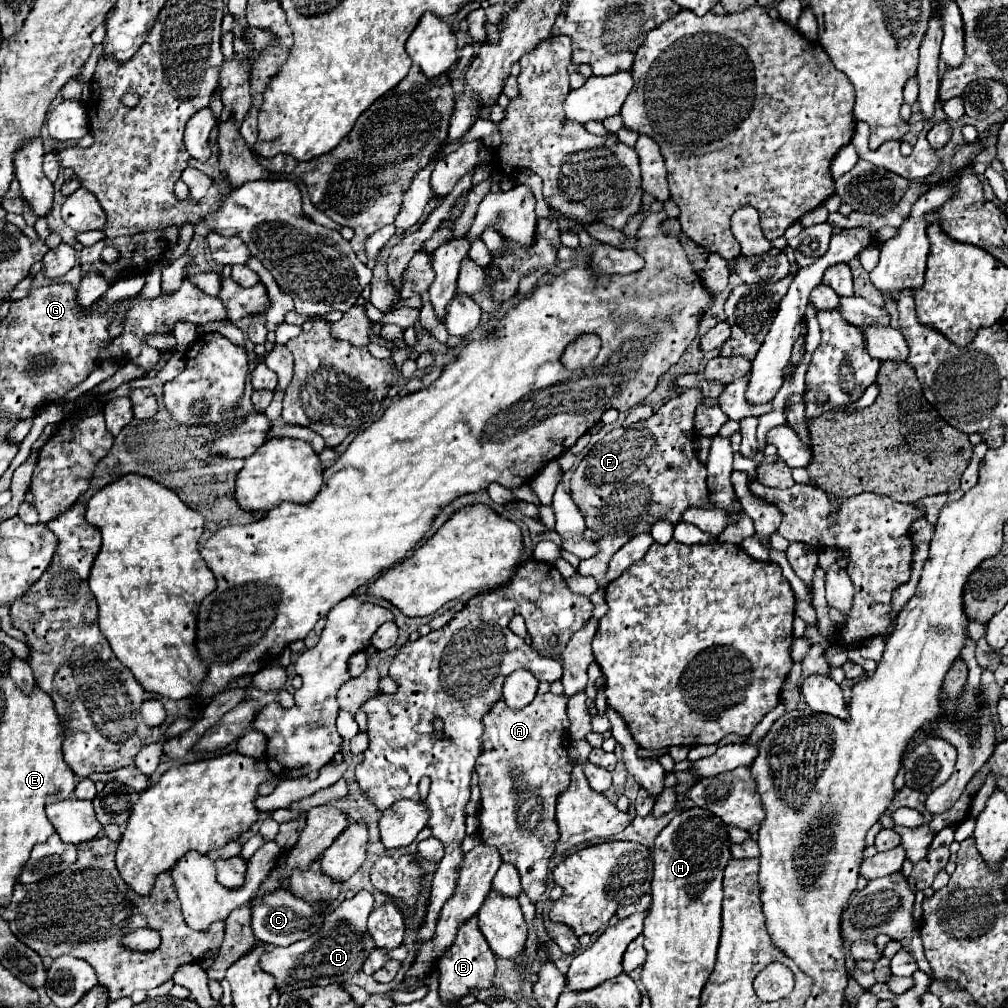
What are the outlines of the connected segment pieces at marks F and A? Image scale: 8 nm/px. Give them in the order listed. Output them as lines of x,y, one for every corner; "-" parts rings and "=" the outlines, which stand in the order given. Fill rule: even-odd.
690,389
668,399
650,419
612,429
598,439
578,463
570,479
572,501
584,519
610,519
604,535
594,541
598,553
580,561
580,575
592,575
602,583
610,557
634,535
650,533
656,521
670,521
676,525
690,507
716,509
706,487
706,465
700,463
694,453
698,435
694,429
694,409
700,397
700,389
=
546,693
546,695
536,695
536,701
532,701
526,709
520,709
520,711
508,711
508,707
504,707
504,701
500,699
492,711
488,711
488,715
484,715
482,719
482,725
484,725
484,735
482,735
482,755
478,757
476,761
476,775
480,779
480,811
478,811
478,835
482,839
482,843
486,845
494,845
502,859
506,863
512,863
520,877
522,877
522,889
524,893
530,897
530,901
536,905
542,897
542,893
546,891
546,875
548,875
548,863
550,863
550,857
554,853
554,843
558,841
558,827
556,827
556,817
554,817
554,809
556,809
556,799
558,795
568,787
570,783
570,759
566,757
566,743
568,743
568,717
566,717
566,703
568,699
564,699
564,695
554,695
554,693

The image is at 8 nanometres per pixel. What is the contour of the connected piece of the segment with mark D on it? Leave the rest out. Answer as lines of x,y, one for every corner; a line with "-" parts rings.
360,891
352,899
344,899
336,909
324,915
324,925
314,935
288,947
272,947
264,959
260,959
260,967
274,975
280,993
308,985
350,983
374,949
372,935
366,931
366,919
372,907
374,899
370,891

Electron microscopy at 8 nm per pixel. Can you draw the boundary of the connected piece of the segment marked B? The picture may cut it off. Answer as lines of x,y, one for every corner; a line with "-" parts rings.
476,915
466,919
464,923
460,923
452,947
448,947
438,961
438,969
440,969
440,995
448,1003
458,1003
458,999
462,995
468,995
468,991
474,987
486,989
486,987
494,985
496,955
492,953
490,945
486,943
486,939
478,927

